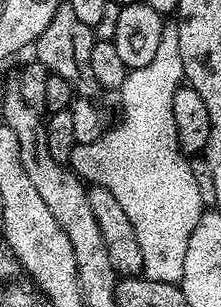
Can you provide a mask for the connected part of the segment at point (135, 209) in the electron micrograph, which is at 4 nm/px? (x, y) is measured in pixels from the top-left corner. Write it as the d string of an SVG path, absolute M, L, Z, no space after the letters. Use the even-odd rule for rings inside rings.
M169 22L163 30L159 50L155 50L155 58L151 58L147 66L139 66L125 73L125 81L119 89L121 104L125 107L125 117L114 128L112 125L102 132L95 143L78 144L68 163L68 167L78 174L83 174L86 181L93 180L89 182L109 188L111 194L115 194L119 206L123 206L127 218L131 218L131 226L135 226L135 238L139 238L139 250L143 250L141 271L144 279L176 285L180 285L183 278L183 258L187 258L187 242L191 238L191 230L195 230L203 211L192 166L183 155L181 147L177 145L173 99L184 80L185 71L183 58L179 54L177 25Z

